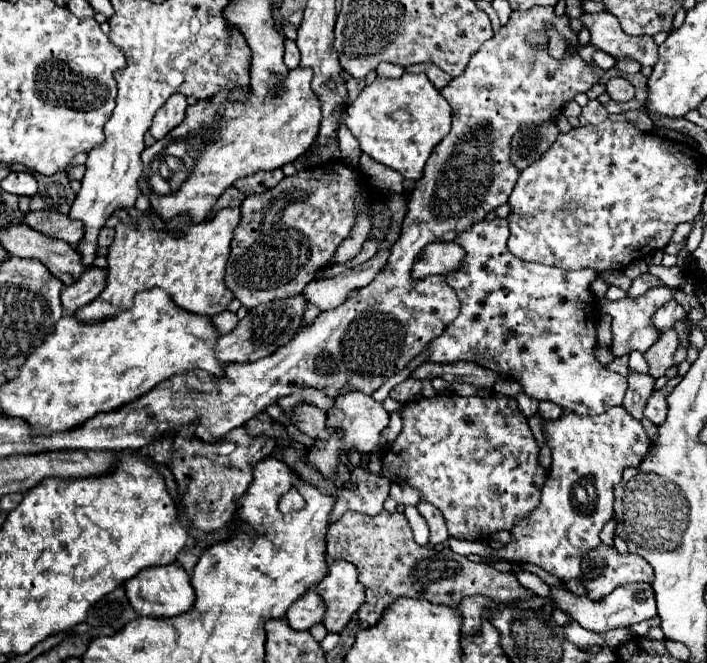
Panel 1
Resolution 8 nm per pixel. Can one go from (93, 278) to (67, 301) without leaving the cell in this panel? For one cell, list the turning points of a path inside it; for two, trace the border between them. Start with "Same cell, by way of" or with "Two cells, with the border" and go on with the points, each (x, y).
Same cell, by way of (77, 290)

